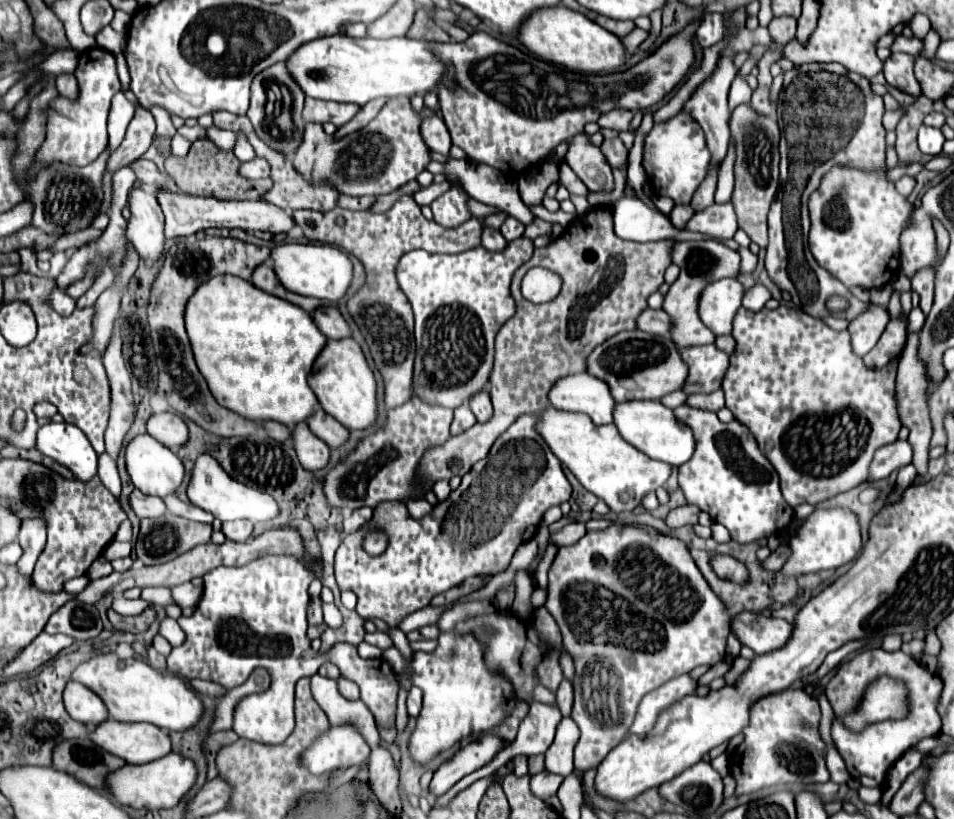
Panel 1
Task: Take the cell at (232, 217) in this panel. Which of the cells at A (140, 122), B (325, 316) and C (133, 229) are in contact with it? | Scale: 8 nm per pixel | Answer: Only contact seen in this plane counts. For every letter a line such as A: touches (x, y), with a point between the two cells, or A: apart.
A: apart
B: apart
C: touches (162, 214)

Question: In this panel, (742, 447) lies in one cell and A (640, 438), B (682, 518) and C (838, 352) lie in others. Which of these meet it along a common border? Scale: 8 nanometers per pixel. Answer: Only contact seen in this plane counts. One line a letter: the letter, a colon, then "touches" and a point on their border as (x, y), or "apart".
A: touches (691, 433)
B: touches (695, 505)
C: touches (767, 459)

